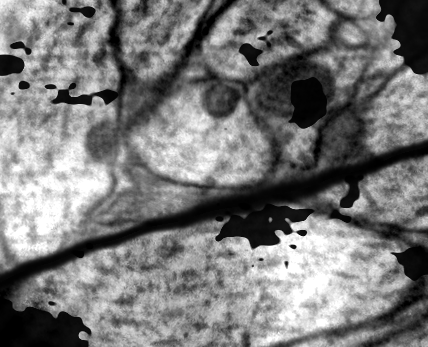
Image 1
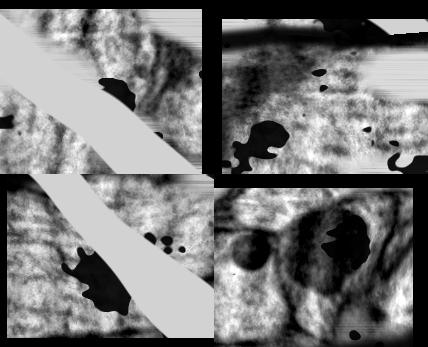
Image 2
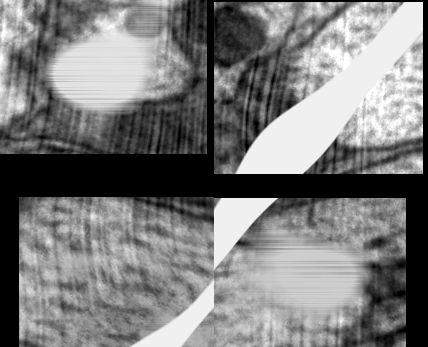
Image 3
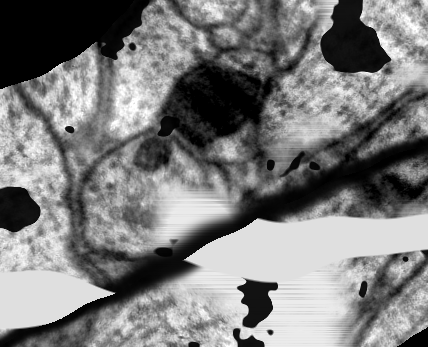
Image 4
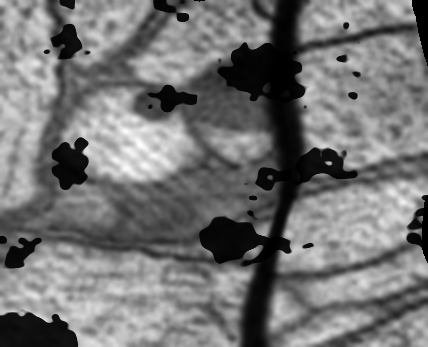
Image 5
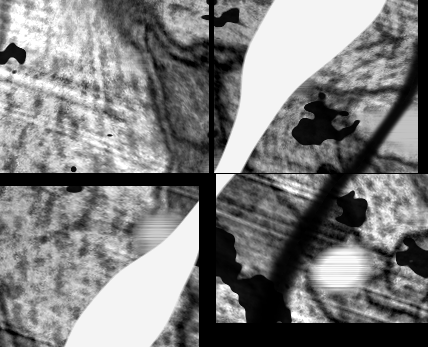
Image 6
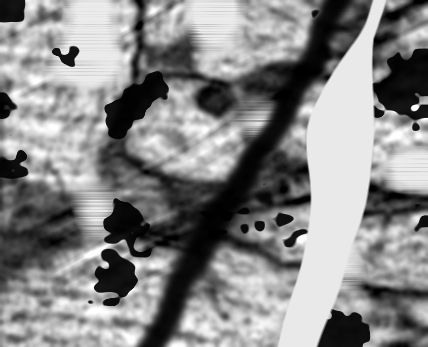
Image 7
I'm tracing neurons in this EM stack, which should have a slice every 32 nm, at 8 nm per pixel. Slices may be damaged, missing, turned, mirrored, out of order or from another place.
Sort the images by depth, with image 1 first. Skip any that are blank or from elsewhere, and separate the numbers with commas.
1, 3, 2, 6, 5, 7, 4

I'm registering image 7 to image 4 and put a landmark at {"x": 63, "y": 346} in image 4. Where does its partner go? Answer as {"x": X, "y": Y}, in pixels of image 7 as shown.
{"x": 47, "y": 228}

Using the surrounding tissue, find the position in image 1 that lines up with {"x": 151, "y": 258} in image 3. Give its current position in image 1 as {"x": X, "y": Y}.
{"x": 192, "y": 259}

